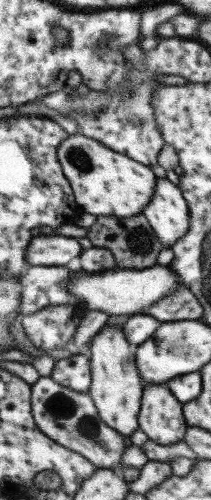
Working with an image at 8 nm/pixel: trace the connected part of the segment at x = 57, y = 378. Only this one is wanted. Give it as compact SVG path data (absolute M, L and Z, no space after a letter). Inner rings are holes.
M74 351L68 358L54 361L49 377L61 386L87 393L90 385L90 368L85 354Z

